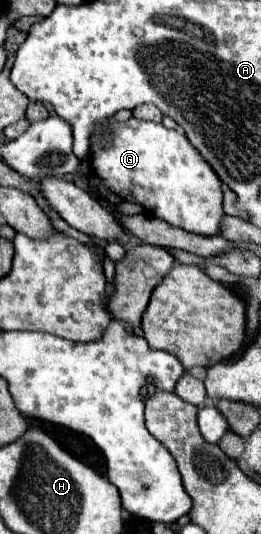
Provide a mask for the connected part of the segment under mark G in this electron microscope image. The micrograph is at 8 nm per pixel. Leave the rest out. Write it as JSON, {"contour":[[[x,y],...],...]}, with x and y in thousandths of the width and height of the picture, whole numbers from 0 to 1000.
{"contour":[[[498,221],[490,228],[452,228],[421,243],[421,270],[391,273],[391,266],[352,266],[352,315],[368,330],[406,345],[414,356],[429,356],[452,371],[483,378],[521,378],[552,386],[559,397],[582,404],[613,404],[659,423],[705,427],[743,438],[774,442],[820,442],[843,434],[858,393],[851,393],[851,341],[812,318],[812,311],[766,292],[766,285],[728,273],[728,262],[690,243],[644,243],[628,232],[559,228]]]}

